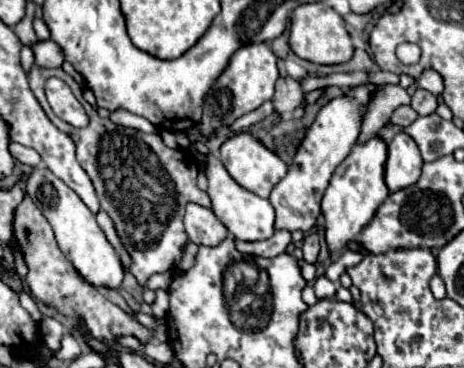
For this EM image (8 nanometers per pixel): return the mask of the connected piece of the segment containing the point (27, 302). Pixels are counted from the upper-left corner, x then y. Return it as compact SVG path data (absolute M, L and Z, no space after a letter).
M23 290L19 298L21 298L21 306L23 306L23 308L25 308L29 314L31 314L31 318L33 318L35 322L39 322L39 320L41 320L41 312L39 312L37 304L33 302L33 298L29 296L29 292L27 292L27 290Z

